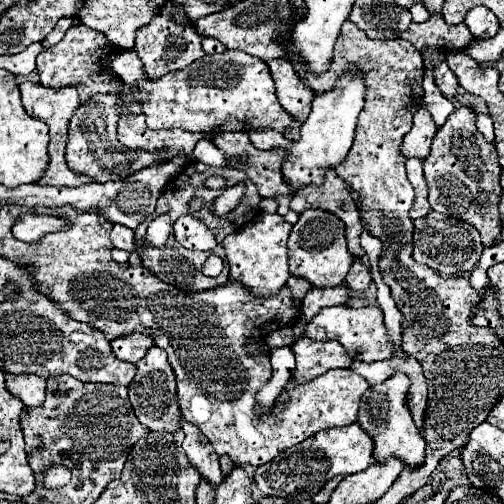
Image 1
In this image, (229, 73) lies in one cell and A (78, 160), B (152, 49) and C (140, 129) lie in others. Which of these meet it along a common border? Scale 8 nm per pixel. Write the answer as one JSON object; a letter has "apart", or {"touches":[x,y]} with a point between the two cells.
{"A":{"touches":[133,96]},"B":{"touches":[168,72]},"C":{"touches":[174,128]}}

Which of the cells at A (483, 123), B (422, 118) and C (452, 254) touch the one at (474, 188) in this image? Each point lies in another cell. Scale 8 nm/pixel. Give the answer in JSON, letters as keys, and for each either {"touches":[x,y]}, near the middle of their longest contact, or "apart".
{"A":{"touches":[480,131]},"B":{"touches":[430,143]},"C":{"touches":[464,221]}}

